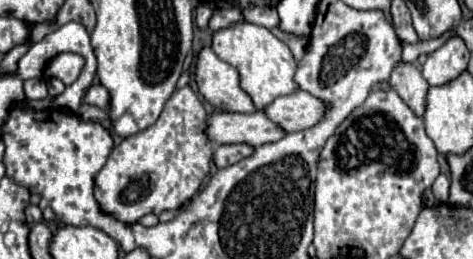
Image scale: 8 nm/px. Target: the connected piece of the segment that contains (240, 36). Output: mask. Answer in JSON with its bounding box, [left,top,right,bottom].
[213,23,299,111]

